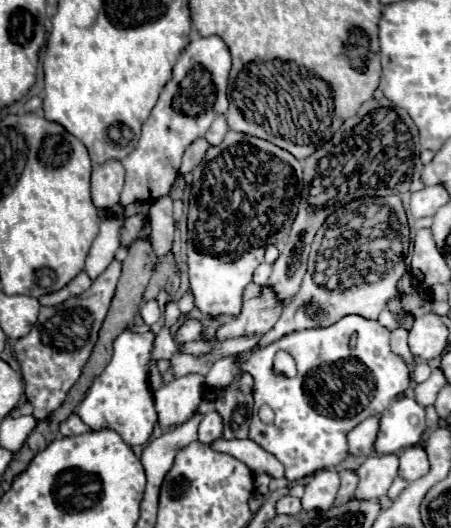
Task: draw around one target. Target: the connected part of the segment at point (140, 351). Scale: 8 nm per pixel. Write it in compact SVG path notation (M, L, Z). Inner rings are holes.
M124 330L114 340L112 360L108 362L104 372L94 380L86 398L78 406L78 416L92 430L116 430L128 446L144 446L150 440L154 424L158 420L152 390L148 384L148 364L152 358L154 338L154 332L138 334L132 330Z

